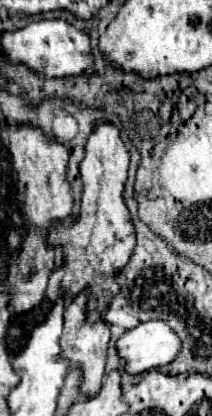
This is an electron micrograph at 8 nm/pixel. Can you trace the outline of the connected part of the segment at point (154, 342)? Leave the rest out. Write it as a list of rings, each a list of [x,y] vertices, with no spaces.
[[[163,321],[139,323],[117,339],[117,355],[123,359],[123,371],[129,375],[171,363],[179,349],[179,337]]]

